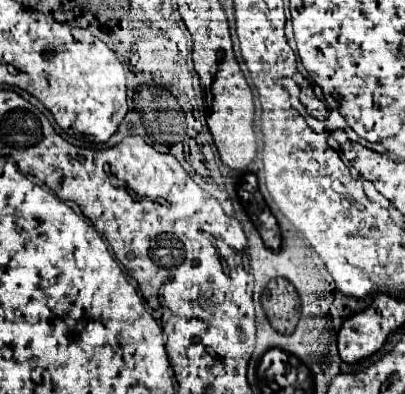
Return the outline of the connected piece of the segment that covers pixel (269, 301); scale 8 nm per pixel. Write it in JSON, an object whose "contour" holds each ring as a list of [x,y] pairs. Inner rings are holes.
{"contour":[[[285,278],[271,280],[261,296],[261,304],[271,326],[279,334],[293,334],[299,322],[301,302],[291,282],[287,282]]]}

